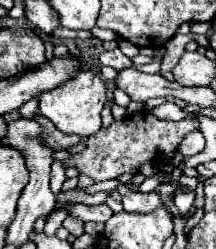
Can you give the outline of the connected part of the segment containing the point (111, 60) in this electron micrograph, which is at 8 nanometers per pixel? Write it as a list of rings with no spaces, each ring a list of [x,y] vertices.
[[[119,48],[109,50],[109,52],[103,52],[103,54],[99,56],[99,60],[101,60],[103,66],[111,66],[111,68],[115,68],[115,70],[123,70],[123,68],[133,66],[131,58],[127,58]]]

